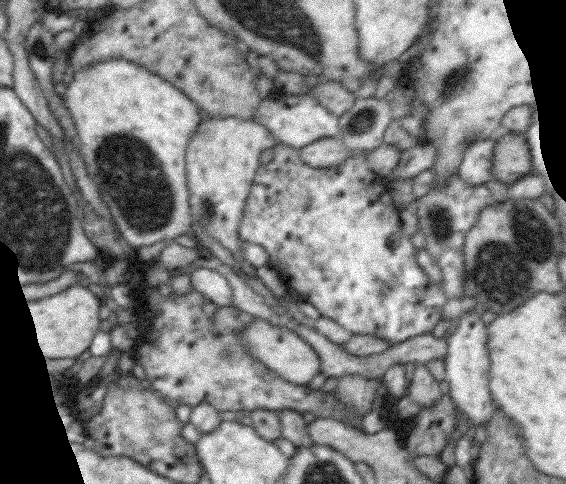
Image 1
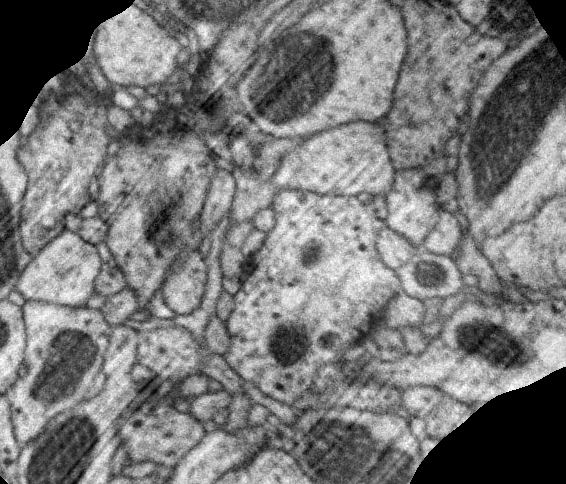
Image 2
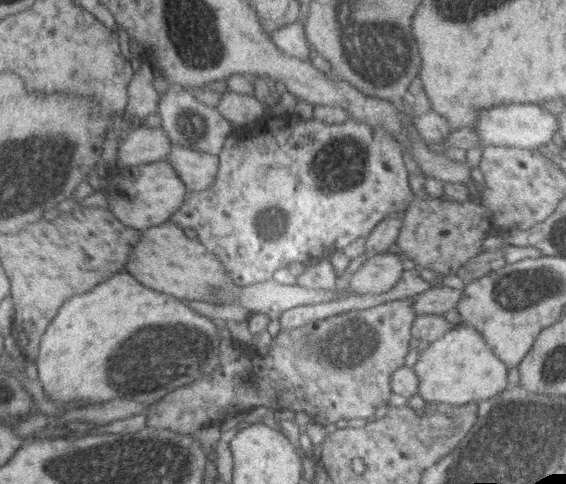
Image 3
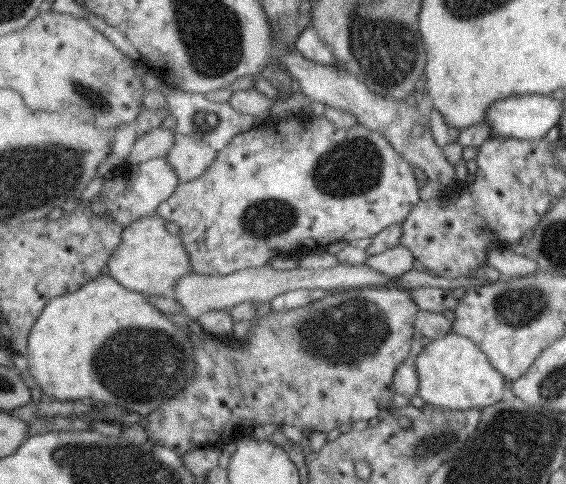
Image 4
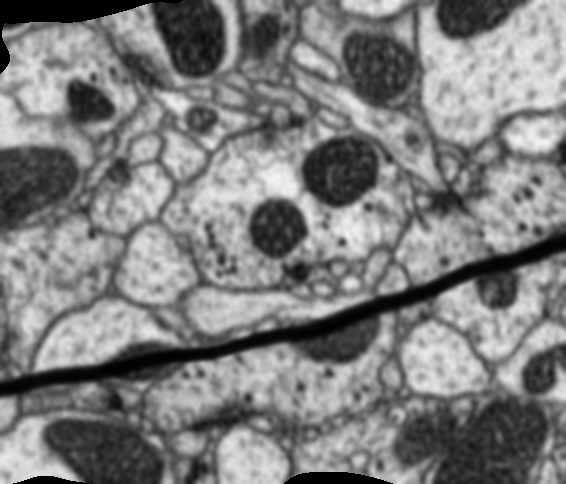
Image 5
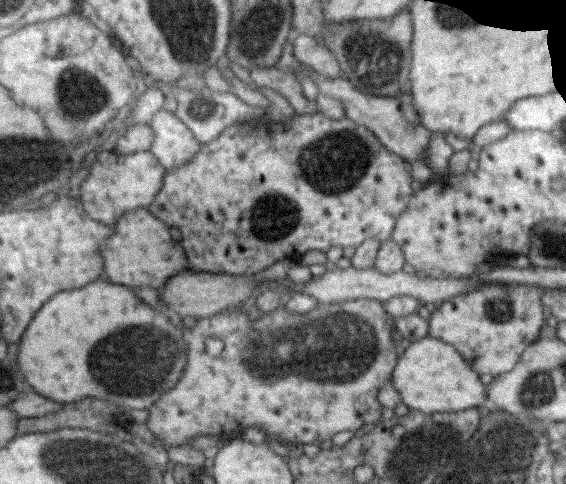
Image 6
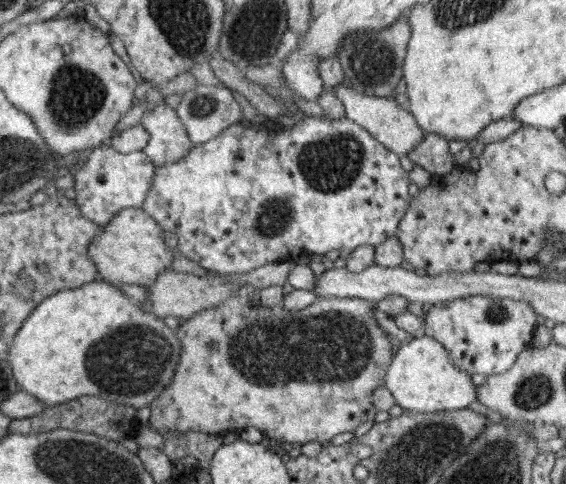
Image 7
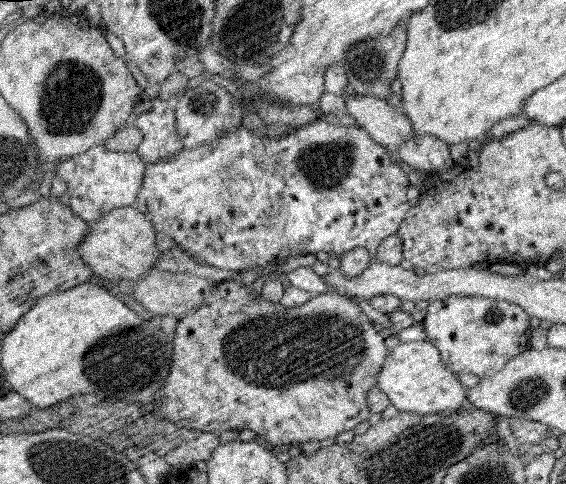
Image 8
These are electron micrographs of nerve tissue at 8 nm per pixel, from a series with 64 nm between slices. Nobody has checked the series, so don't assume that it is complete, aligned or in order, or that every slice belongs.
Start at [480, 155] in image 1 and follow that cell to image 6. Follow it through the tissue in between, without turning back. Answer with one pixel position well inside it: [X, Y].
[307, 50]

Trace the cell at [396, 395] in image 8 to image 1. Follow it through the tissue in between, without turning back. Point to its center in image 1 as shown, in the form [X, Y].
[240, 464]

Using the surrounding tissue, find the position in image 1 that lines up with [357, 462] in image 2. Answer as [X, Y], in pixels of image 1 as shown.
[511, 254]

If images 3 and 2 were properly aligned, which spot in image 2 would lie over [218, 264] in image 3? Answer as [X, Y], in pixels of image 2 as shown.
[326, 185]

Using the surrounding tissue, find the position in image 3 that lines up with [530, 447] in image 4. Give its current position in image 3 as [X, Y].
[528, 444]

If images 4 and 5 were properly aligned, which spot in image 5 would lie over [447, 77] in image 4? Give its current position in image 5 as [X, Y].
[445, 93]

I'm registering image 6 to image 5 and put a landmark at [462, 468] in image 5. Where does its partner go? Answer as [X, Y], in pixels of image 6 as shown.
[464, 479]

